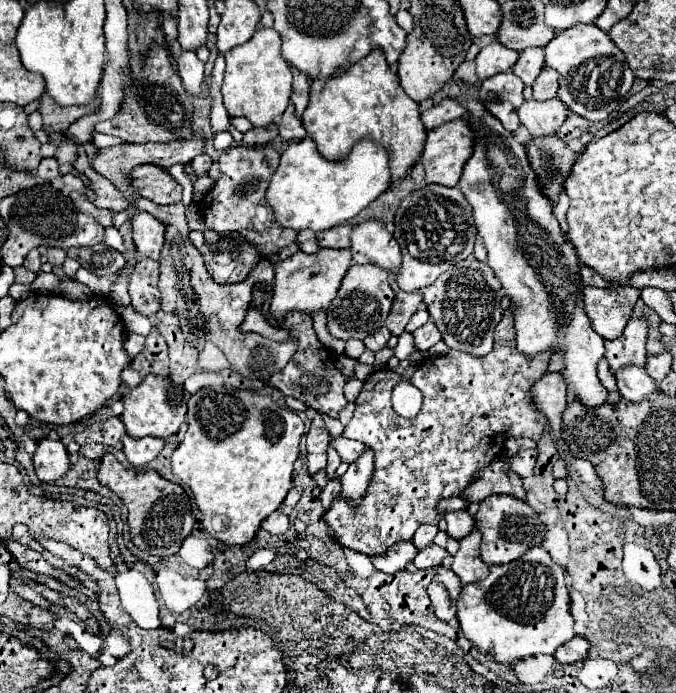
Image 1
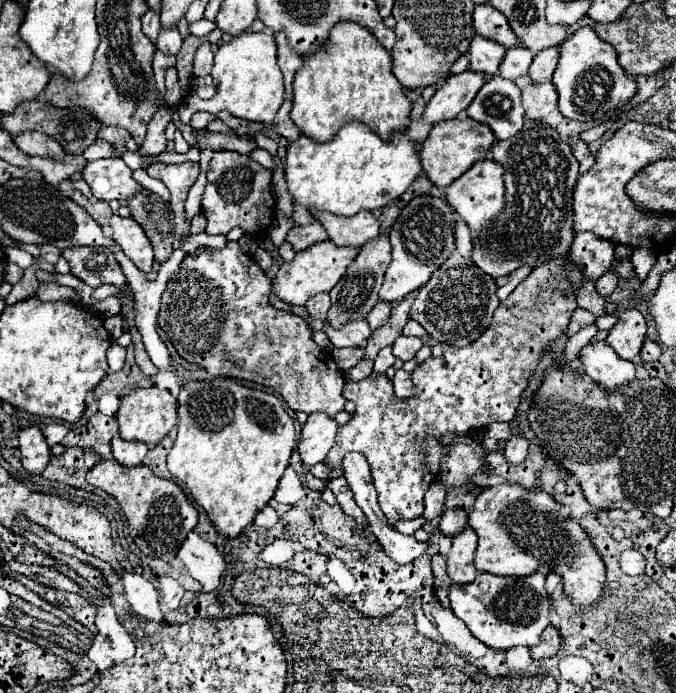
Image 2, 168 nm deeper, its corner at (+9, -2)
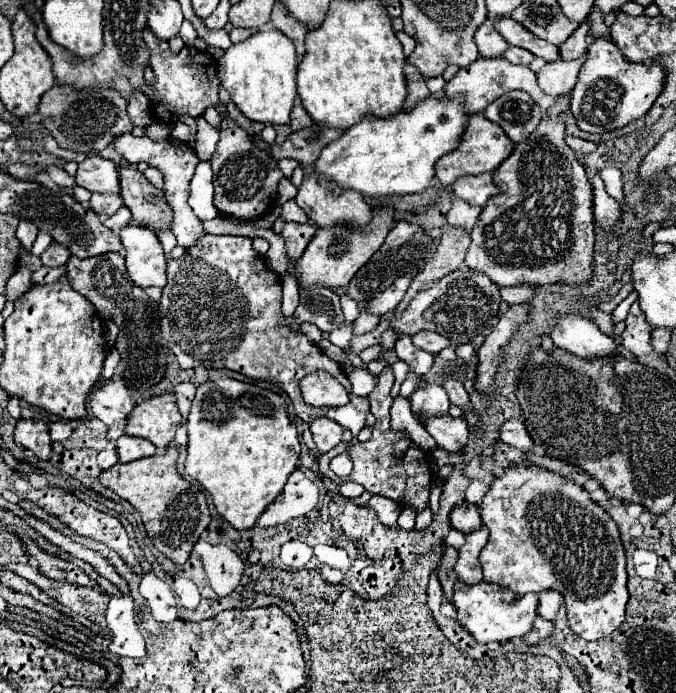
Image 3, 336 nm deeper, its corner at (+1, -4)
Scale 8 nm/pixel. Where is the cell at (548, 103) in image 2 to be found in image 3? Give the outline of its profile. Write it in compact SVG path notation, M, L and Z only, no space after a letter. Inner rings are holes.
M581 56L579 60L573 60L573 62L555 60L555 62L545 64L543 70L537 74L539 88L545 94L555 96L555 98L569 96L573 92L573 88L575 88L577 72L579 72L579 68L581 68L583 62L585 62L585 56Z

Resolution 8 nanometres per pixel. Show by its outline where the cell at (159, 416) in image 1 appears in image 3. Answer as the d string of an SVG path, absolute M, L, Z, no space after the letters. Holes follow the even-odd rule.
M165 392L137 404L127 418L125 434L145 438L159 448L165 448L175 438L175 430L181 424L181 412L175 404L175 394Z

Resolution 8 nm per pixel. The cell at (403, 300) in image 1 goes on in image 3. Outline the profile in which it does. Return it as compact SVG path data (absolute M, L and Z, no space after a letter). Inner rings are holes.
M361 310L359 318L355 320L355 334L371 332L371 330L375 330L379 326L379 322L381 322L381 316L375 316L375 314L367 312L367 310Z

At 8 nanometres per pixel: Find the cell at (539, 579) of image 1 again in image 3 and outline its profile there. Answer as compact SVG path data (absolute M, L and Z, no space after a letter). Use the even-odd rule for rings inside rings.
M457 580L453 604L457 608L459 622L473 634L473 638L477 642L481 642L481 644L487 644L487 642L505 644L511 638L523 638L531 632L533 620L537 616L539 594L519 596L505 586L497 586L497 584L489 584L489 582L479 582L475 586L467 586L467 584L461 584L461 580Z

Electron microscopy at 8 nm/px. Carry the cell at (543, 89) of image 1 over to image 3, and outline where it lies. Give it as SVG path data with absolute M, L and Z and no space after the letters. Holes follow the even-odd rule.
M583 22L561 46L559 46L559 58L561 60L577 60L587 52L587 22Z

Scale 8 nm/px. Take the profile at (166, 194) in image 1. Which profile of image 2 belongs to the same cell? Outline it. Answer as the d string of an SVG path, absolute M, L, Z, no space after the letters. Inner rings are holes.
M121 158L91 160L81 170L83 180L89 184L91 194L99 200L123 200L139 192L139 184L133 180L131 170Z

